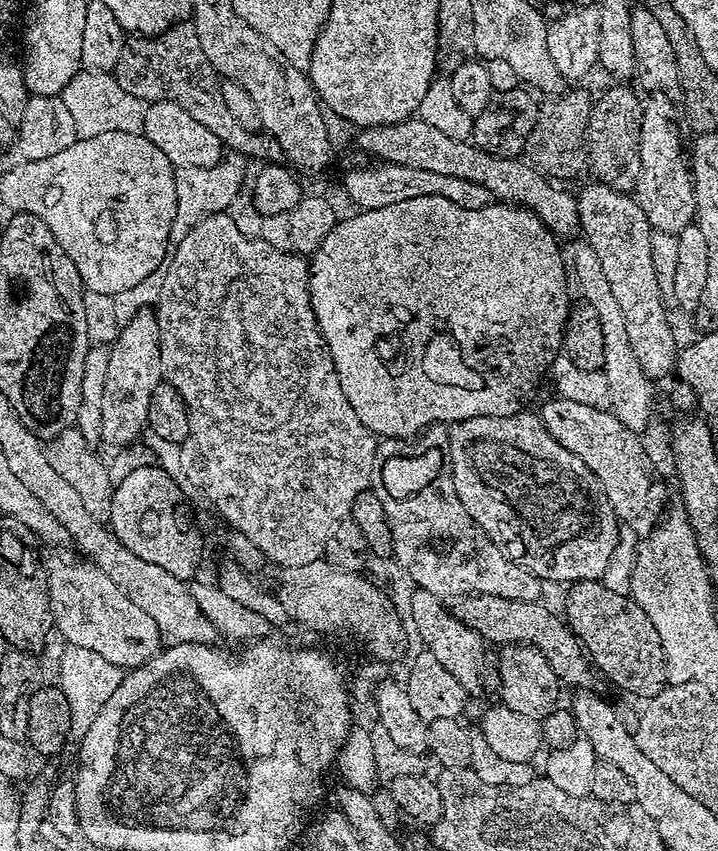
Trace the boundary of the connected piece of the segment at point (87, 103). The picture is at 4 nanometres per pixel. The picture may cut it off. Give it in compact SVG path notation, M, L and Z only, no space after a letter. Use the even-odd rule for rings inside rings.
M84 60L82 66L73 69L68 77L65 77L64 93L61 94L62 102L66 102L66 110L70 110L70 118L74 121L74 130L77 137L89 136L98 130L107 128L143 128L146 129L148 119L154 104L144 96L130 94L130 90L122 90L119 80L112 79L111 71L101 63Z

